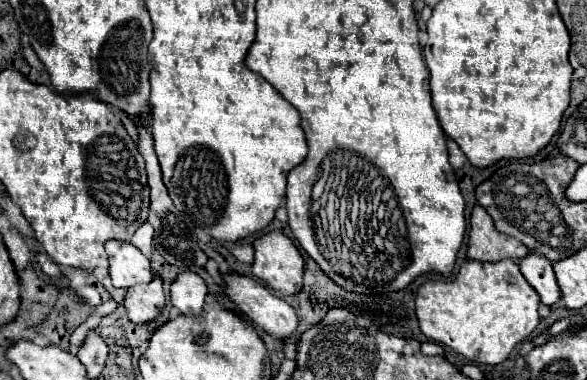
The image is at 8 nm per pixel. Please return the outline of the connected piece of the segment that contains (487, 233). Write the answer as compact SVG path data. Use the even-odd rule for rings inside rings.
M474 207L470 217L470 237L468 237L468 259L482 263L496 263L500 259L522 259L530 253L528 247L510 239L494 229L494 223L484 207Z

